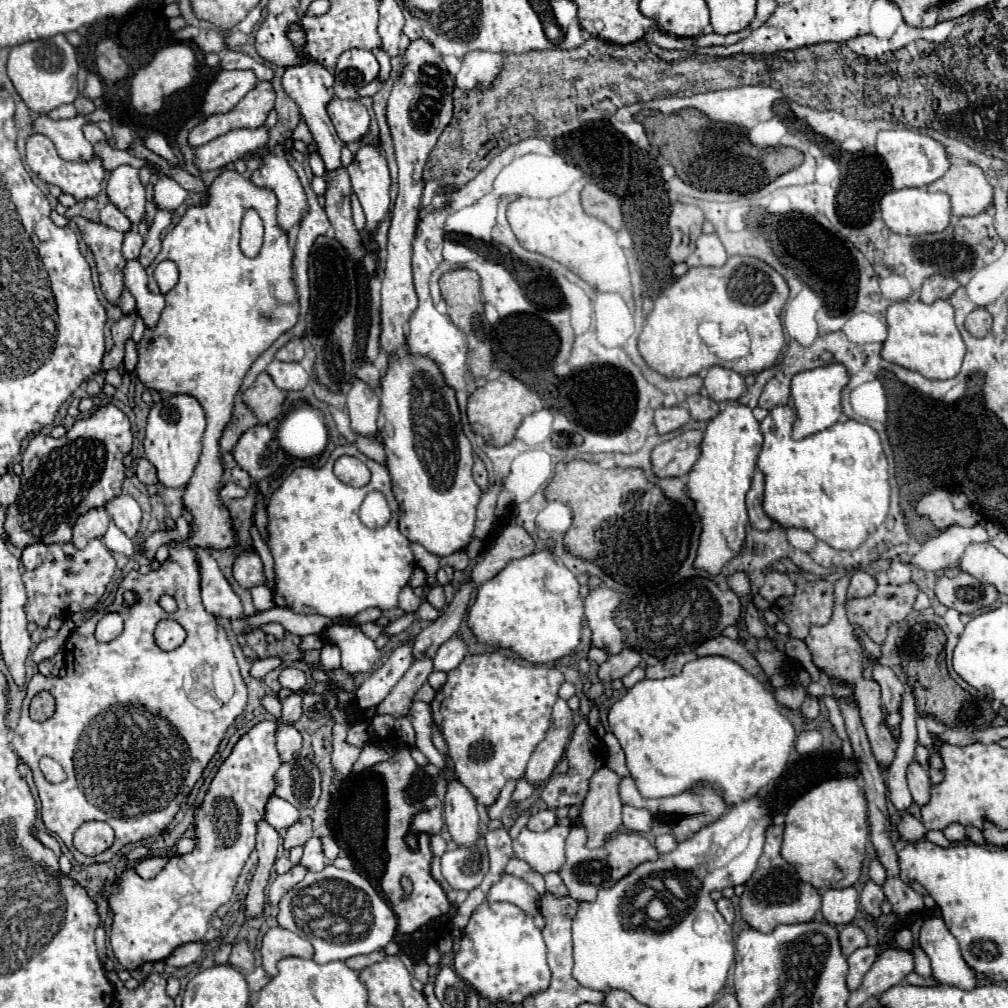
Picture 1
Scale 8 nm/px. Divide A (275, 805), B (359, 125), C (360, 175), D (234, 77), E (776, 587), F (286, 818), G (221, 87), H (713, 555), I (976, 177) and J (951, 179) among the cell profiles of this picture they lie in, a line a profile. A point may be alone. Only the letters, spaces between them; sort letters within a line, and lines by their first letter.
A F
B
C
D G
E
H
I J

